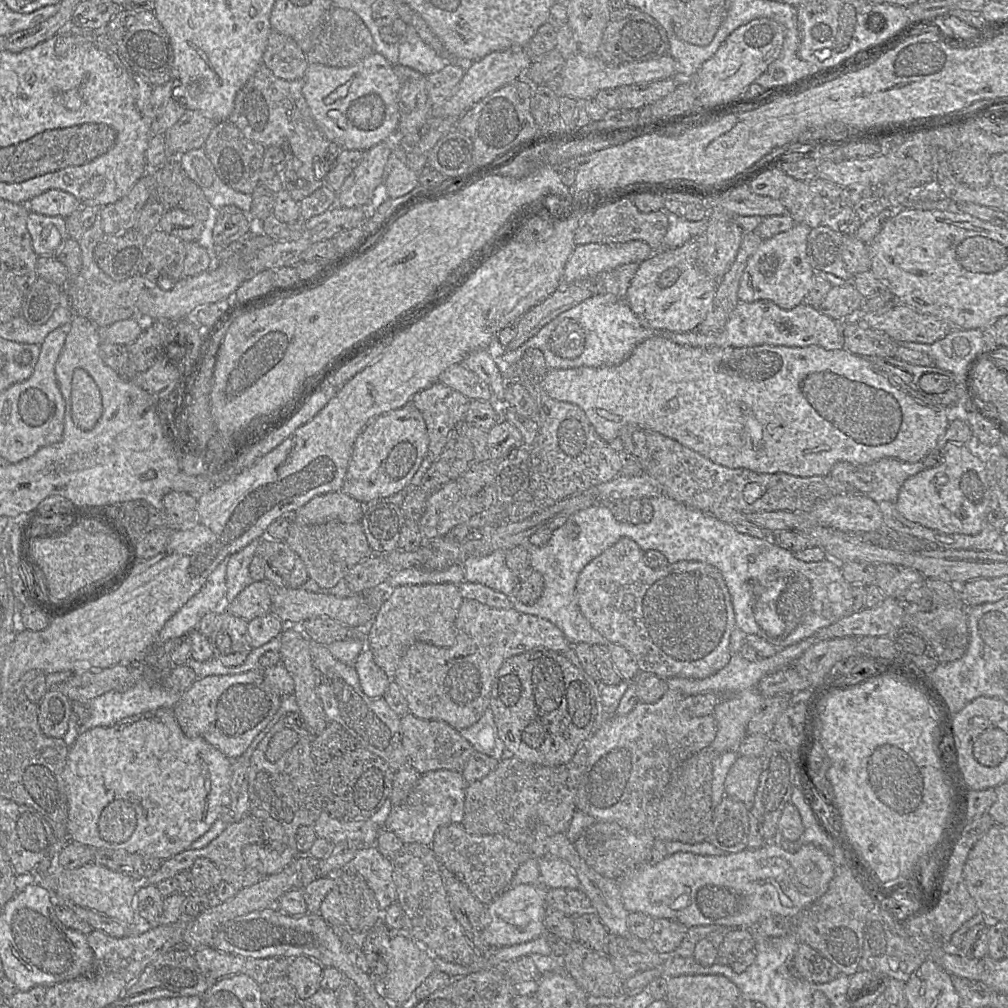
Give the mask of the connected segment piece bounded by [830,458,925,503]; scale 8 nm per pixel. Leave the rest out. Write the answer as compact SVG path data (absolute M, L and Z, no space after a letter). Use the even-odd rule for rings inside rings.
M882 458L870 464L840 461L832 467L830 475L877 503L895 503L905 480L923 469L925 466L921 461L909 463L894 458Z

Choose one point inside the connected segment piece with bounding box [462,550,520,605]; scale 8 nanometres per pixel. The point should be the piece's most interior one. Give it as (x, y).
(491, 570)

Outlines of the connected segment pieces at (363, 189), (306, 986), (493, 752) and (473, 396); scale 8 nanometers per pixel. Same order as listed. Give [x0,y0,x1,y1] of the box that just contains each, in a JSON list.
[[336,142,392,207],[287,956,324,1001],[459,707,506,761],[437,363,492,401]]

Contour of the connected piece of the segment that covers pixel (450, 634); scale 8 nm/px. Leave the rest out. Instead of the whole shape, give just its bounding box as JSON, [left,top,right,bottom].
[365,583,463,681]

